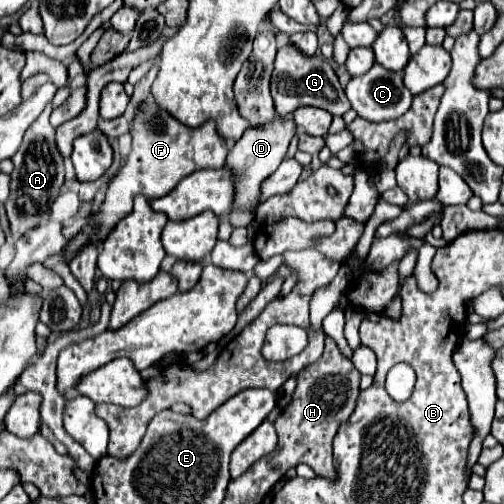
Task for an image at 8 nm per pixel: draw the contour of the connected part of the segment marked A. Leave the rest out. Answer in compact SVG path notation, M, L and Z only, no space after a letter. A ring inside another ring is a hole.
M46 110L38 116L38 120L26 130L22 146L16 156L12 156L14 172L10 174L10 196L6 200L6 214L10 222L10 232L14 238L24 236L30 228L38 224L46 224L50 218L50 206L56 200L62 184L64 184L64 158L58 154L54 144L54 128L50 126L50 112Z

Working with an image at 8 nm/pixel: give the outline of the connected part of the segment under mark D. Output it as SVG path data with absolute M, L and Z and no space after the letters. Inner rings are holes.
M276 118L270 126L248 128L242 134L242 138L234 144L234 148L230 150L228 160L226 160L226 168L230 168L230 172L234 172L234 180L238 180L238 184L234 186L234 188L238 188L238 196L234 196L232 210L256 212L256 206L260 204L258 196L260 196L262 180L266 180L286 158L286 150L288 150L288 144L290 144L294 132L296 132L296 124L292 120Z

